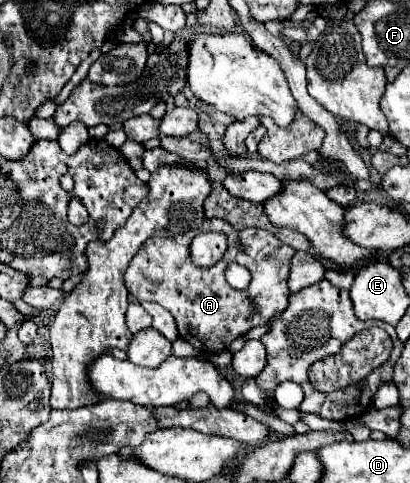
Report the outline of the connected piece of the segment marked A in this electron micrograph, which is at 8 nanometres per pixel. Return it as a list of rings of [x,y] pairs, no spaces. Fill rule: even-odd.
[[[205,219],[201,225],[201,231],[219,231],[225,233],[229,237],[229,247],[227,253],[223,255],[223,259],[209,269],[197,269],[193,279],[191,279],[191,259],[189,259],[189,243],[195,237],[197,231],[187,231],[181,235],[173,235],[173,237],[151,237],[147,239],[147,243],[143,243],[143,247],[137,251],[137,255],[131,259],[127,271],[125,271],[125,285],[129,289],[129,293],[137,299],[137,301],[151,301],[151,303],[159,303],[163,305],[177,321],[179,327],[179,337],[189,341],[195,349],[199,349],[201,353],[207,355],[215,355],[221,351],[227,351],[227,347],[241,335],[245,335],[249,329],[257,327],[257,325],[265,325],[277,315],[283,313],[285,307],[289,305],[289,291],[287,291],[287,271],[289,271],[289,263],[291,257],[295,255],[295,251],[291,247],[287,247],[285,243],[279,243],[279,239],[275,239],[275,235],[271,235],[269,231],[263,229],[243,229],[237,231],[235,227],[231,227],[227,221],[223,219]],[[229,263],[239,263],[243,267],[247,267],[251,271],[251,283],[247,289],[237,291],[233,289],[227,279],[225,279],[225,269]]]

